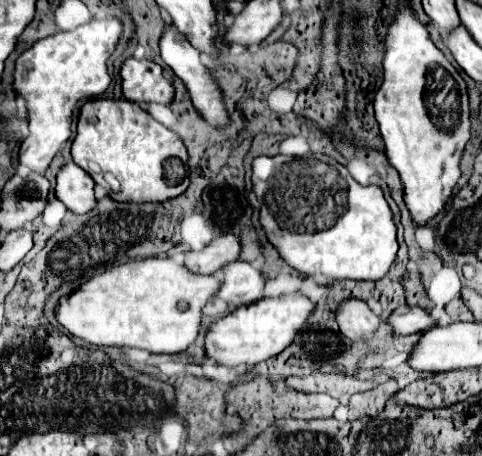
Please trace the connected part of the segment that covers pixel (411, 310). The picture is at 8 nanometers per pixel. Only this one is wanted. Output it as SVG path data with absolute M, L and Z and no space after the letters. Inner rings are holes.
M401 306L391 313L389 324L393 326L395 334L413 334L413 332L425 332L427 328L435 326L435 318L427 314L425 308Z

